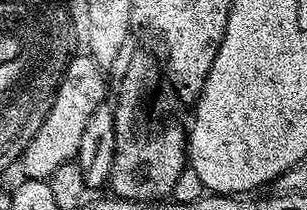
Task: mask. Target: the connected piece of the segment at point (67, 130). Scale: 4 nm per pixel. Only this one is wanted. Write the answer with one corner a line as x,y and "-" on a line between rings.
88,54
74,55
61,75
61,85
55,94
55,106
51,106
51,114
39,126
34,136
24,141
21,152
21,176
27,180
48,180
59,166
76,161
79,142
83,138
83,130
87,127
87,118
95,114
100,104
106,103
105,76
101,65
93,61

